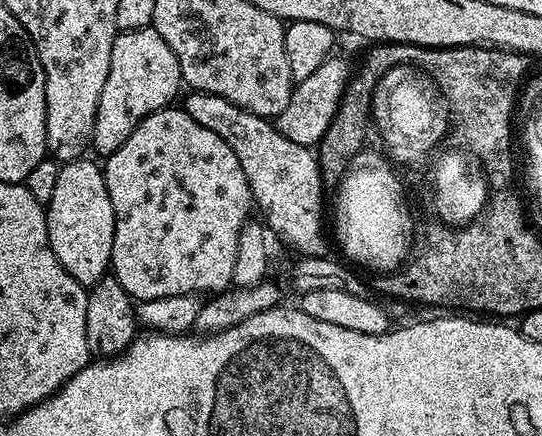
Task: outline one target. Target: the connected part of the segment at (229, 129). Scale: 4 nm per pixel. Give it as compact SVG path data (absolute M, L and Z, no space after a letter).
M190 90L188 94L189 96L183 103L184 111L192 119L199 121L199 125L203 125L203 129L211 129L211 133L219 133L219 137L223 137L223 141L227 141L227 145L231 145L235 157L239 157L239 165L249 182L256 210L261 210L260 218L266 228L276 238L278 235L287 246L301 251L297 253L302 256L325 255L327 249L325 249L325 235L321 232L320 215L323 186L318 156L308 147L295 145L295 141L287 141L287 137L283 137L277 127L262 115L256 115L247 109L239 109L239 105L231 105L231 101L227 101L215 93Z

